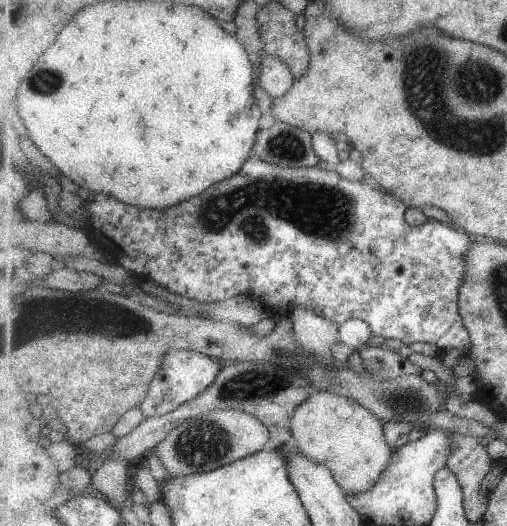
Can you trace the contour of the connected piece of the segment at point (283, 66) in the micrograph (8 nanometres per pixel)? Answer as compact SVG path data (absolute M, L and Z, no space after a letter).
M265 53L262 60L263 67L260 73L262 88L273 98L286 95L297 80L293 69L282 58L272 54Z

